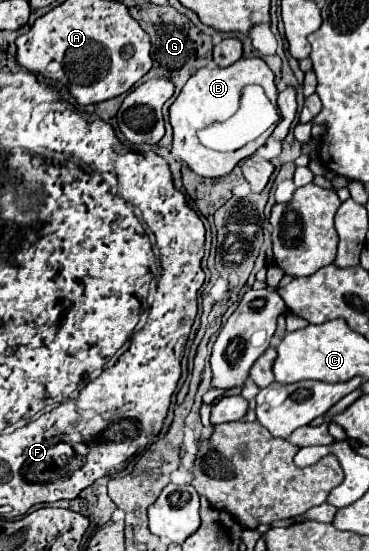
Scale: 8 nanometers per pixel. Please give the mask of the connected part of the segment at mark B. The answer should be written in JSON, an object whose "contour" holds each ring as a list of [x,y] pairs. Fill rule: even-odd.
{"contour":[[[254,57],[254,59],[240,59],[236,61],[234,65],[228,65],[228,67],[204,67],[204,69],[198,69],[190,79],[188,83],[184,85],[184,89],[180,91],[180,95],[176,97],[176,101],[172,103],[170,107],[170,123],[172,123],[172,129],[174,129],[174,141],[172,141],[172,149],[176,151],[176,155],[188,163],[188,167],[198,173],[200,177],[224,177],[228,175],[242,159],[250,157],[258,147],[262,147],[266,143],[266,139],[270,137],[272,129],[268,129],[260,139],[252,141],[248,145],[248,151],[246,149],[236,149],[236,151],[230,151],[230,153],[222,153],[222,151],[212,151],[204,145],[200,145],[200,141],[196,139],[196,131],[206,127],[208,123],[214,123],[214,121],[224,121],[228,119],[236,109],[238,109],[238,99],[240,99],[240,89],[250,85],[250,83],[256,83],[260,85],[268,99],[272,103],[276,103],[276,85],[274,85],[274,73],[270,71],[270,67]]]}

